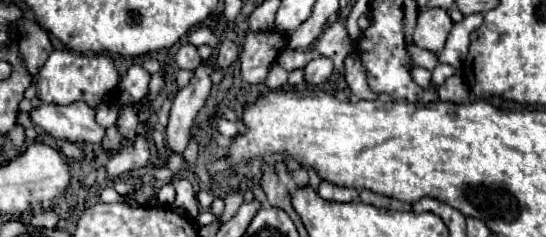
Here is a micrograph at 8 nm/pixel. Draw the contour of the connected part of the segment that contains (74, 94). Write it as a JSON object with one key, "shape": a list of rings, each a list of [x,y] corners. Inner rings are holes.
{"shape":[[[52,51],[36,77],[36,89],[44,103],[70,105],[74,101],[86,101],[96,109],[116,89],[118,81],[120,77],[116,67],[106,55],[74,55],[72,51]]]}

